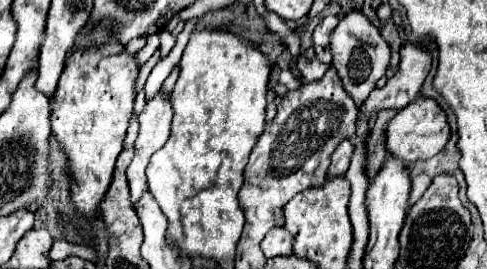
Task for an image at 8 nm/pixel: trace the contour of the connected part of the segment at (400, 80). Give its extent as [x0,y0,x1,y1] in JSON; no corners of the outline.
[362,42,432,116]

